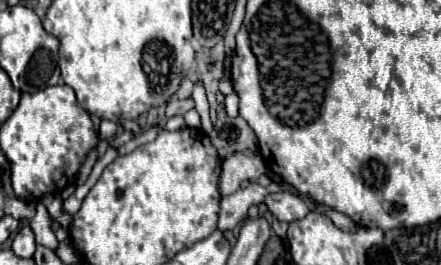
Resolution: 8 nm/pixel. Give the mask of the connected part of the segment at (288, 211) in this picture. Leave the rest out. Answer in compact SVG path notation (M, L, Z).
M289 192L267 194L263 202L277 220L293 222L293 220L303 220L309 214L309 206L305 204L305 200L301 200L295 194L289 194Z

